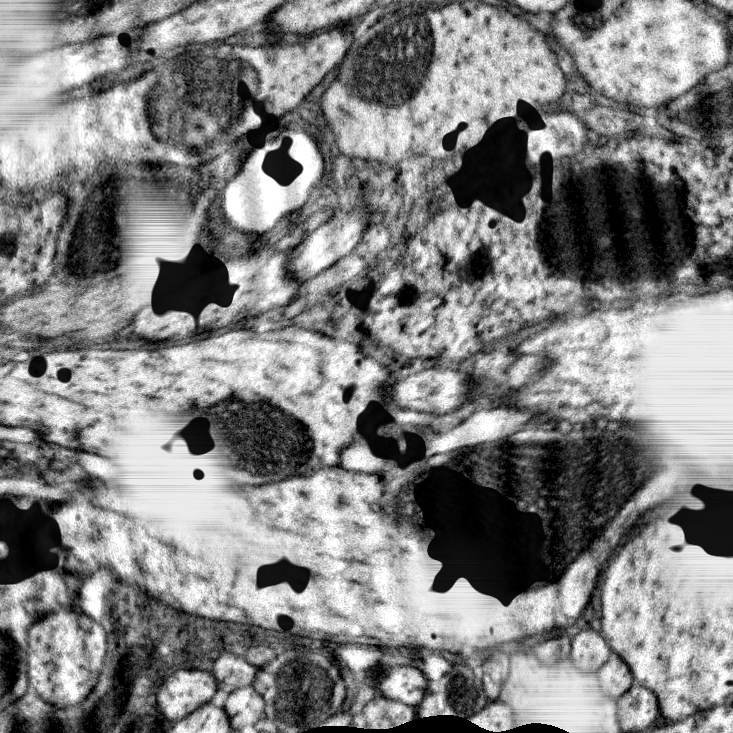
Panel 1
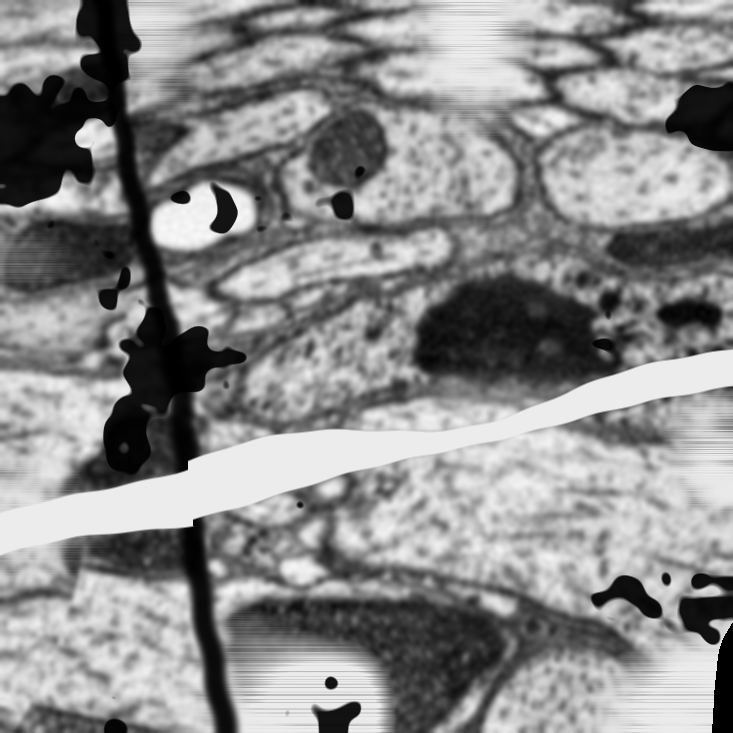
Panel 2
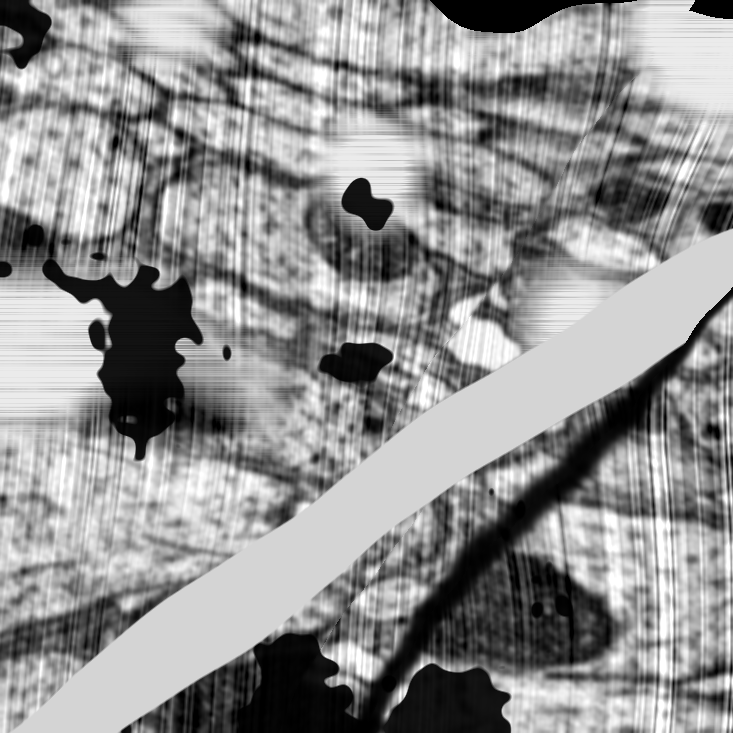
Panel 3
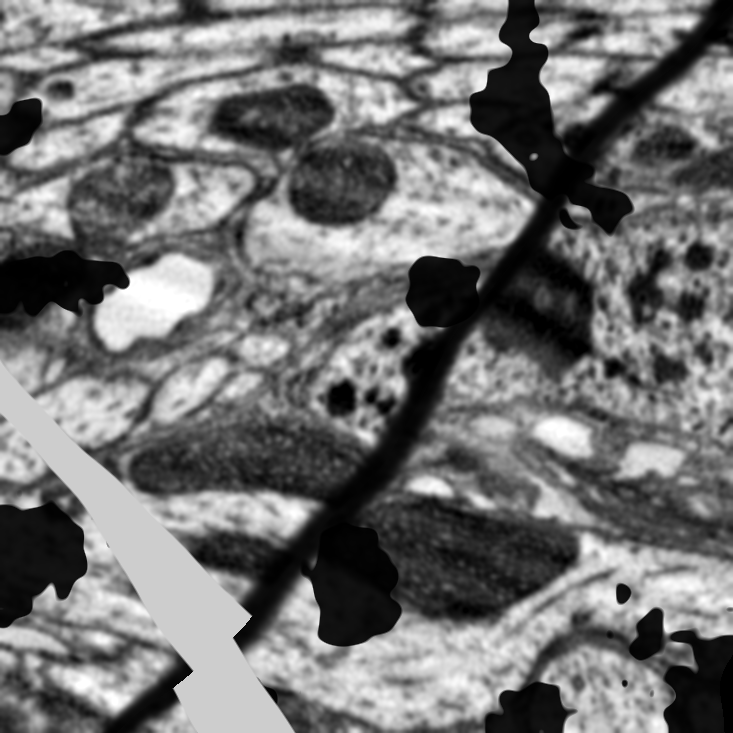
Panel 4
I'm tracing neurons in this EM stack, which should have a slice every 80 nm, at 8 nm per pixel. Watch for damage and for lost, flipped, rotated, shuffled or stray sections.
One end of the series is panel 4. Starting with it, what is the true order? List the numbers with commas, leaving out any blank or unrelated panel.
4, 1, 3, 2

